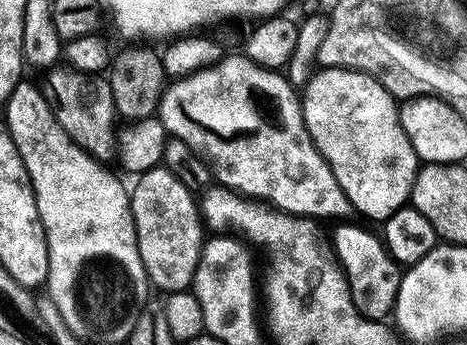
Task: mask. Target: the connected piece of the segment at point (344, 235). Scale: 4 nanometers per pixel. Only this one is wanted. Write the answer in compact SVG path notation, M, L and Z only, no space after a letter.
M341 224L337 230L337 238L335 234L335 250L339 255L339 261L345 271L345 279L349 281L349 291L351 292L351 300L355 304L355 308L365 318L376 318L378 320L388 319L389 313L394 313L397 304L397 293L401 287L402 267L394 262L393 257L389 255L382 239L377 238L369 230L364 230L361 226L353 226L355 224Z

